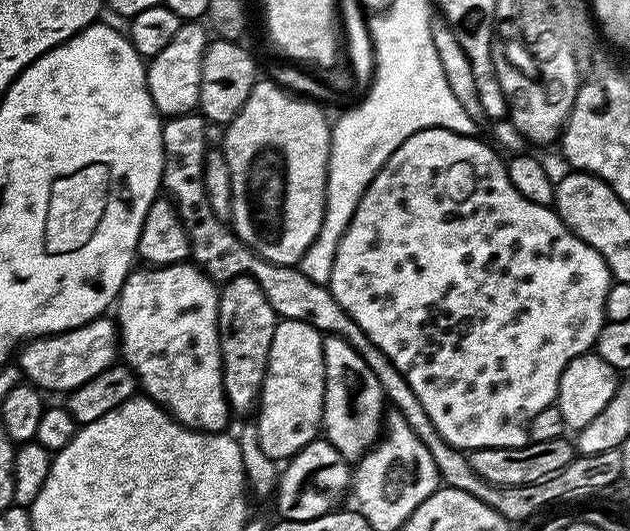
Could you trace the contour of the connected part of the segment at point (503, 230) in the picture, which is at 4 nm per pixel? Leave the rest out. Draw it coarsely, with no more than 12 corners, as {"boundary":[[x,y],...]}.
{"boundary":[[475,135],[381,165],[337,305],[448,448],[524,447],[601,253]]}

